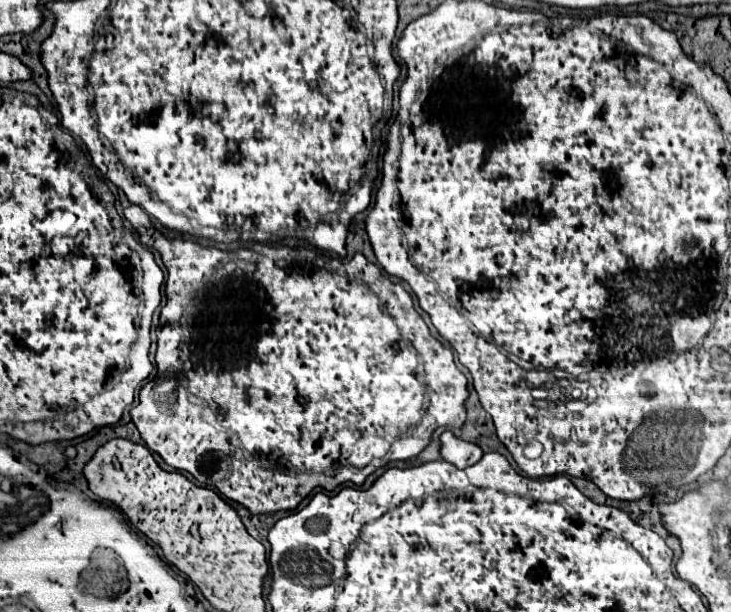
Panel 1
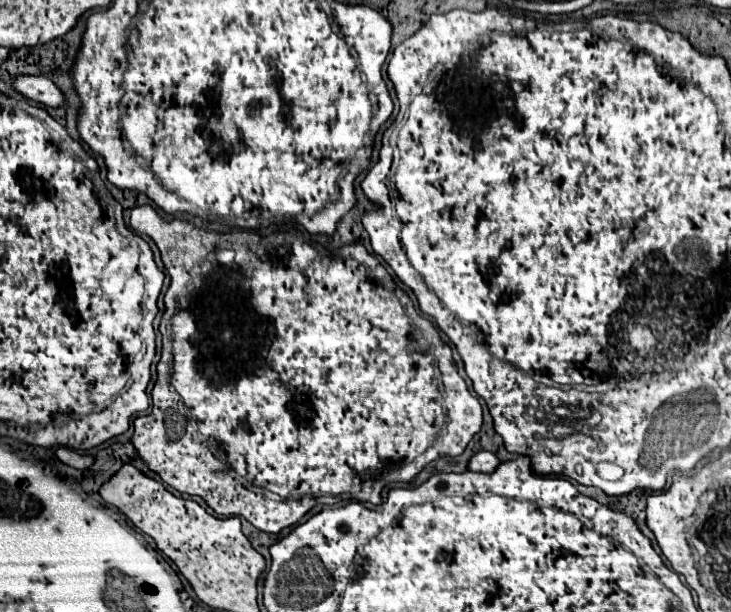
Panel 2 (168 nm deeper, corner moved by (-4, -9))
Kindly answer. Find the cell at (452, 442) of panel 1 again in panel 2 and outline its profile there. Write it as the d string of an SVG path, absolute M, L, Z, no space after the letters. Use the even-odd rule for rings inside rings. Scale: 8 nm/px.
M478 452L478 454L470 460L468 468L474 470L474 472L494 472L500 462L502 462L502 460L500 460L494 452Z

